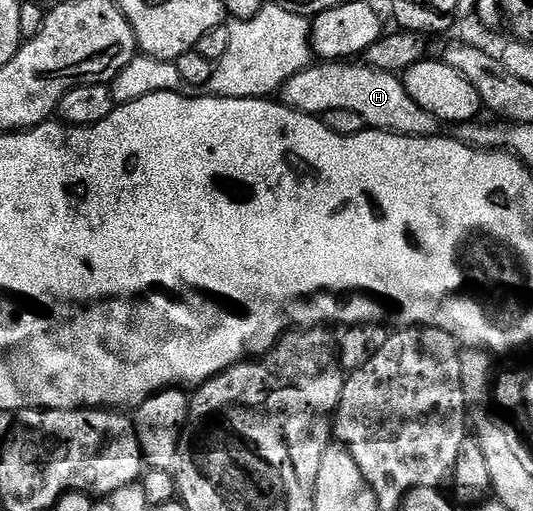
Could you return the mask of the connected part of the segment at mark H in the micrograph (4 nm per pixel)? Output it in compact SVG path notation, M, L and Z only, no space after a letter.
M322 61L317 65L306 67L283 84L280 99L285 106L315 117L332 109L348 109L364 117L367 128L391 131L393 135L434 137L439 134L438 119L432 113L424 113L408 97L408 89L395 72L380 71L362 61Z

